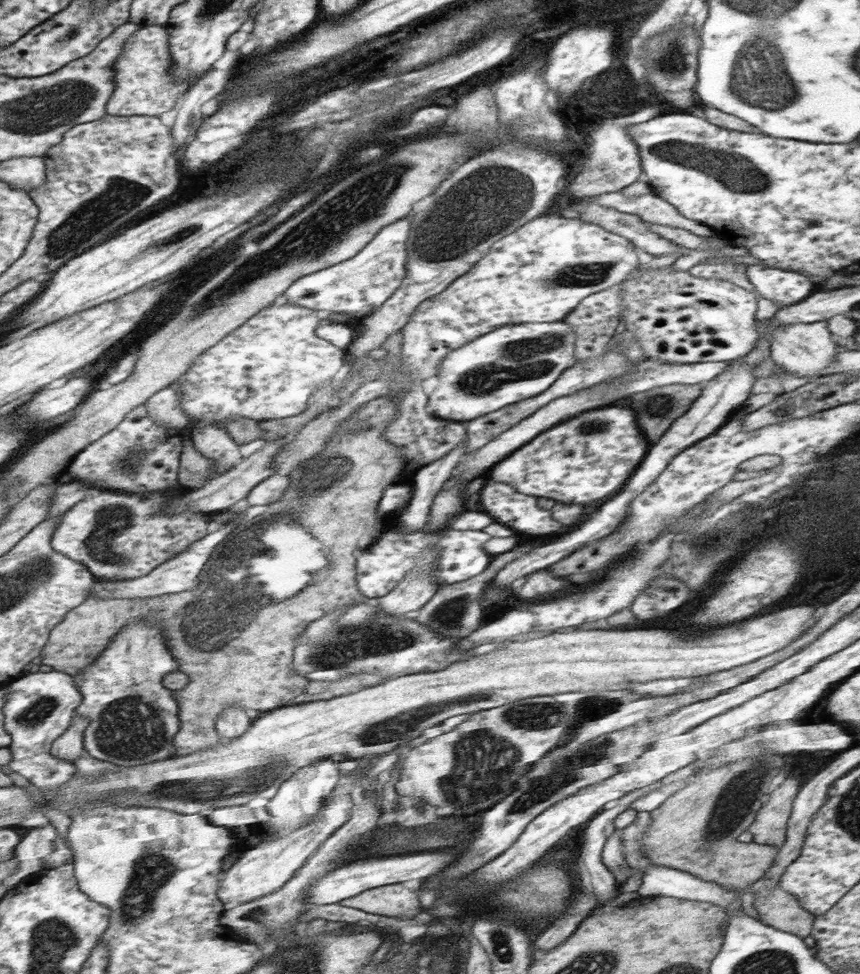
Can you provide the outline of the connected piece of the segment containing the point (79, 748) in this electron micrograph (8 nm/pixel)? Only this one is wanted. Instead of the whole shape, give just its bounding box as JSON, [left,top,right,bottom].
[53,713,91,764]

